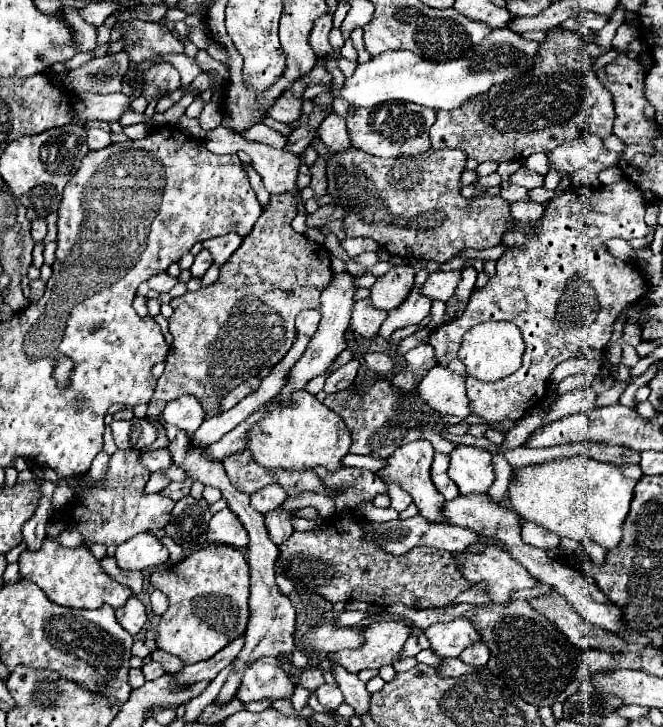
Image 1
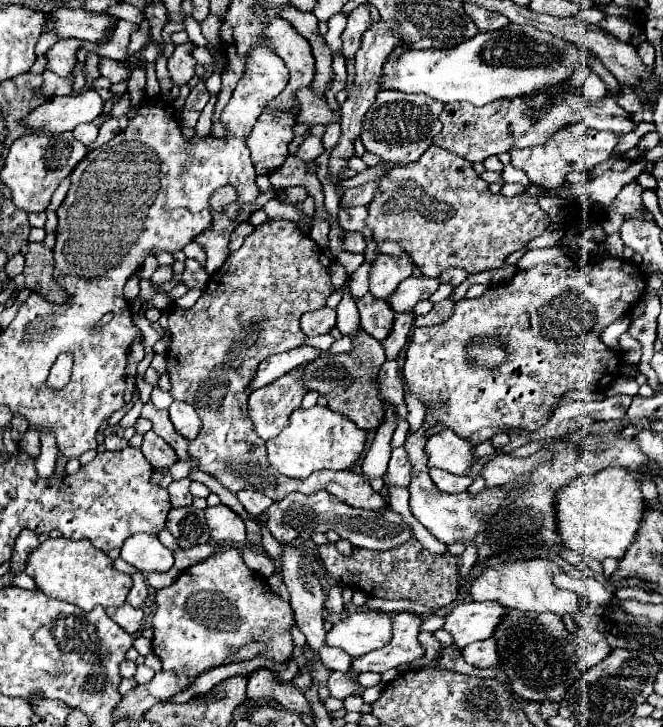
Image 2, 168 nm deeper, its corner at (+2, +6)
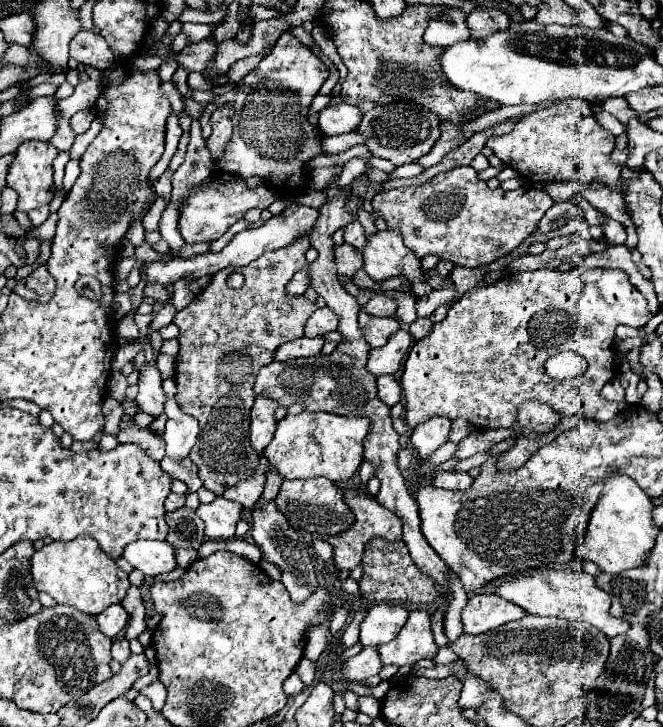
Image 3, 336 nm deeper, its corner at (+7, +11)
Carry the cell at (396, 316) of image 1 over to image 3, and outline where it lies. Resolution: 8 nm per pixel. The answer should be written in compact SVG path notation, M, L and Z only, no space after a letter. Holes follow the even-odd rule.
M399 328L395 334L391 334L389 342L381 348L373 348L369 352L369 360L367 360L367 370L373 376L381 376L381 374L395 374L407 348L411 344L411 334L405 328Z

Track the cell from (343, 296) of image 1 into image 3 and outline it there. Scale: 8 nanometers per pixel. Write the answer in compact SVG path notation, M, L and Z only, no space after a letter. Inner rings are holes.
M265 394L255 398L255 404L251 408L251 444L255 444L257 452L263 452L263 448L275 436L275 428L277 428L275 410L277 408L279 408L277 400L271 400Z

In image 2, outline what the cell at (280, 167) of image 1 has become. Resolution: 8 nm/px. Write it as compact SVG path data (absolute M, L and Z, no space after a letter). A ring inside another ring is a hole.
M306 137L306 141L302 143L302 147L298 149L298 159L302 161L312 161L316 157L320 157L324 153L324 145L322 145L322 139L318 137Z

